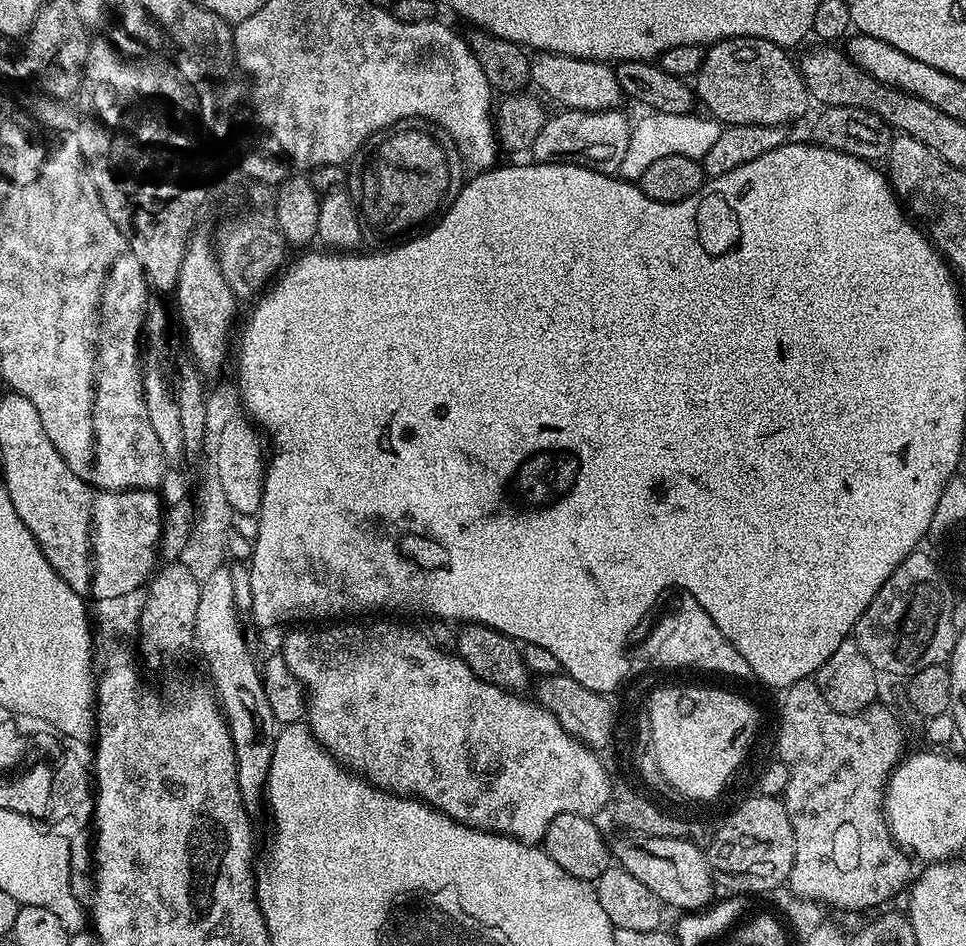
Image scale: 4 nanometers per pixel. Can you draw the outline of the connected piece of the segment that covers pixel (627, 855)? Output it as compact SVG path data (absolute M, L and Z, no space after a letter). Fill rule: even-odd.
M678 837L628 838L614 844L614 856L619 867L625 868L642 886L646 886L669 909L681 908L681 913L698 912L713 903L717 895L712 867L708 865L705 849L691 840Z

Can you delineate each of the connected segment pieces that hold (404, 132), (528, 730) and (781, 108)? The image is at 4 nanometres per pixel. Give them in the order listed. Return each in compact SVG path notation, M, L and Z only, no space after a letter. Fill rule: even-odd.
M415 116L378 130L356 151L347 173L346 188L352 193L352 201L356 203L365 241L372 246L395 246L405 244L433 228L464 189L464 171L466 168L454 138L445 128L433 124L431 120L419 120Z
M344 624L333 632L292 632L284 640L282 655L286 666L290 668L306 689L306 723L312 729L316 740L349 772L364 777L370 784L396 793L421 800L442 814L454 818L460 824L477 828L483 832L493 832L499 836L509 836L524 844L539 845L546 834L546 826L558 818L558 814L590 813L600 808L605 798L612 799L614 784L608 780L608 772L599 760L597 753L584 743L576 740L562 728L558 718L540 704L531 699L523 700L523 695L491 685L476 677L469 666L451 651L443 652L435 648L426 637L412 628L399 628L396 624L372 624L363 628L360 624Z
M735 36L719 40L705 51L704 61L694 77L694 96L704 103L711 119L729 126L788 126L810 105L808 86L797 61L787 56L781 45L766 38Z

